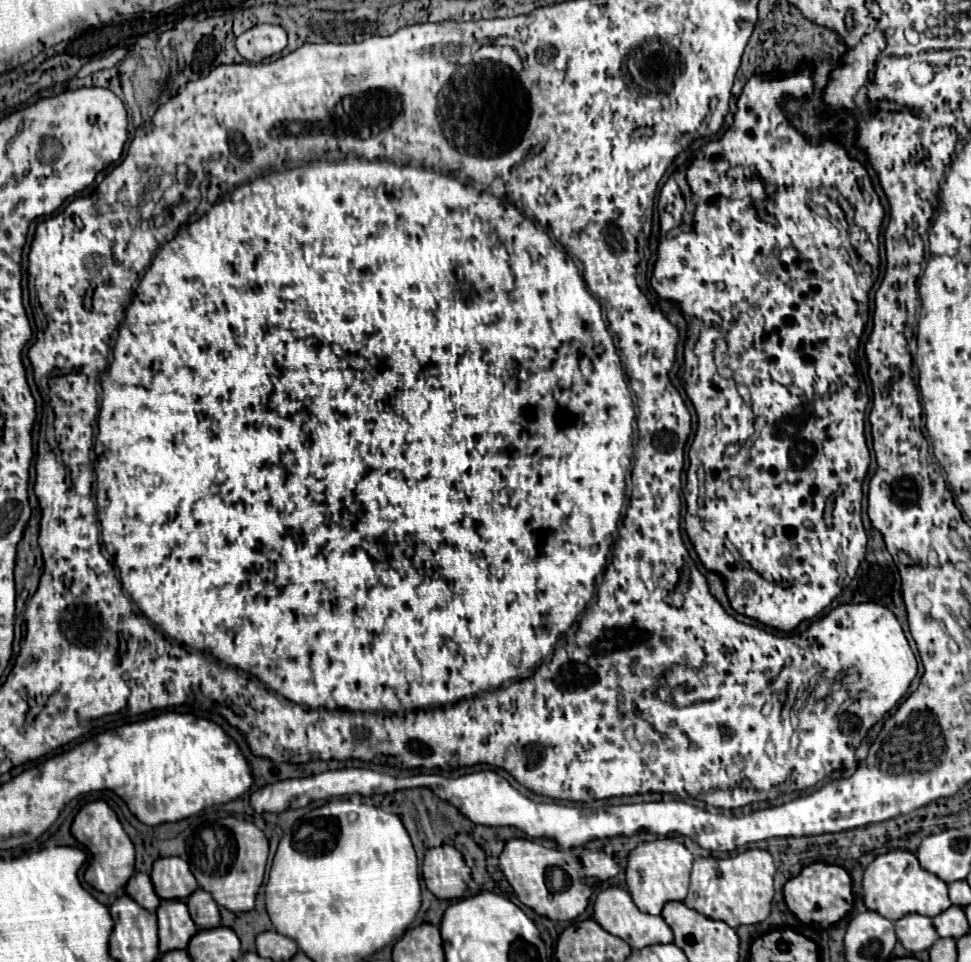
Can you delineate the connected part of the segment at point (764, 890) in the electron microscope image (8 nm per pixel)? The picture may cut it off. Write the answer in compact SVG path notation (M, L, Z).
M746 850L734 858L698 858L690 874L690 892L684 904L712 920L722 920L732 928L742 924L758 924L770 916L774 896L774 860L764 850Z

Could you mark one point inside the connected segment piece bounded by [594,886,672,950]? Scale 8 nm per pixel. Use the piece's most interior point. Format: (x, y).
(614, 910)

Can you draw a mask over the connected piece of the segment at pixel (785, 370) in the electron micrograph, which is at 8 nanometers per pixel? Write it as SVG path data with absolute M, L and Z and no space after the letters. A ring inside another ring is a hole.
M808 70L782 80L758 76L748 80L738 98L738 112L732 128L720 140L706 144L702 148L704 156L688 166L686 178L696 204L694 216L688 216L686 198L676 180L668 180L660 190L660 246L650 280L652 288L662 298L678 302L686 318L698 320L698 336L706 336L706 346L710 340L710 348L706 350L704 342L686 346L684 366L680 368L680 380L698 414L698 430L690 446L690 468L684 488L688 506L686 534L702 564L722 576L730 606L738 614L782 632L790 632L802 620L818 616L842 588L850 584L860 560L864 560L868 542L860 516L862 480L870 466L870 454L864 440L868 394L866 384L856 368L852 368L850 352L858 350L866 324L856 296L868 298L866 292L878 276L878 236L884 210L870 186L862 184L870 180L868 174L864 174L864 178L858 176L858 180L856 174L852 174L852 180L840 182L844 168L846 172L862 172L862 166L848 160L846 150L840 144L828 140L822 142L822 146L810 146L782 116L778 100L784 94L804 98L810 90L812 78ZM728 168L756 170L756 178L750 178L748 182L744 182L744 178L730 180L726 176ZM766 184L776 186L776 192L766 206L776 226L760 222L750 204L756 196L766 198ZM828 188L836 188L840 196L846 196L854 208L854 216L842 216L840 204L832 204L824 194ZM732 220L738 222L736 232L730 226ZM720 332L726 336L728 348L734 348L728 352L738 352L738 356L740 352L748 352L746 360L742 354L746 368L738 374L742 380L746 378L750 402L738 394L734 378L722 378L718 372L714 362L714 336ZM758 418L764 418L766 424L760 428L752 448L748 452L738 448L738 452L730 456L728 448L743 446L754 432L754 422ZM732 477L742 478L744 488L734 490L730 486Z

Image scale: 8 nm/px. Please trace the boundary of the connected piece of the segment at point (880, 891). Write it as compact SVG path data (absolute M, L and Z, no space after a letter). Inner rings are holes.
M892 850L878 856L866 870L862 878L864 888L864 904L868 910L878 912L888 920L900 920L906 914L922 914L922 916L938 916L946 908L952 906L948 898L948 886L930 872L924 872L914 854L906 850Z

